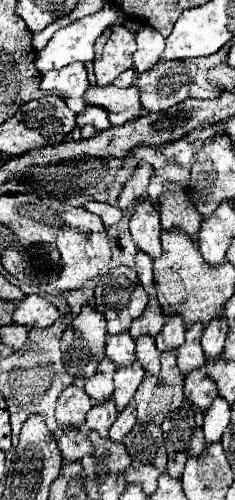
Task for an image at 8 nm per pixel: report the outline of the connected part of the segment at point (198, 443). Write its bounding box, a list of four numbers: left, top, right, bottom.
[161,397,205,477]

